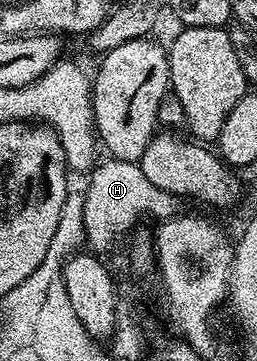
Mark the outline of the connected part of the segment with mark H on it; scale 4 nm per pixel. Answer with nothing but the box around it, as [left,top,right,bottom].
[83,157,181,254]

